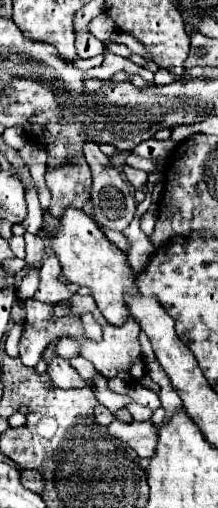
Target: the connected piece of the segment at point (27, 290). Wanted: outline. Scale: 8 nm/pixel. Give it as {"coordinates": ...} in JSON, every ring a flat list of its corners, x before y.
{"coordinates":[[26,268,24,270,26,274,22,276,18,288,16,288,16,296,18,298,32,298,36,288,38,288,38,282,40,282,40,268]]}

